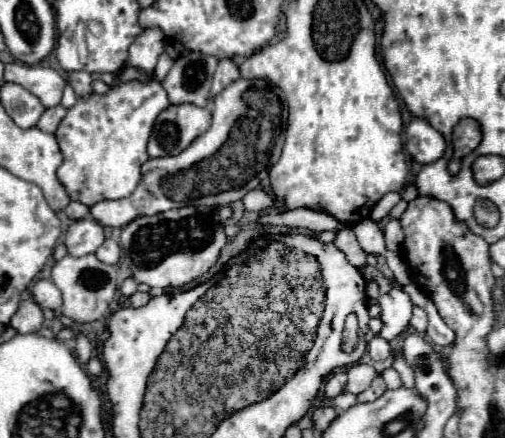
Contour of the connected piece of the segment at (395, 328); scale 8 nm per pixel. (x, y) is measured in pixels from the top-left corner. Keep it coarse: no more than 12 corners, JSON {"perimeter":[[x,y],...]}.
{"perimeter":[[367,282],[367,296],[383,308],[381,338],[407,330],[413,304],[399,286],[379,294]]}

